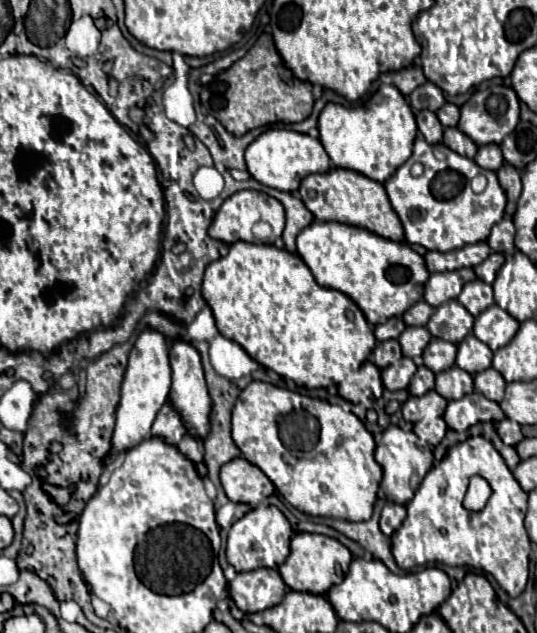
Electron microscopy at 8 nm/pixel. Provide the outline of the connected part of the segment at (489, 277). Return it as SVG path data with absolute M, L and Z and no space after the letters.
M490 253L490 257L486 261L482 261L480 265L474 267L478 279L486 281L486 283L492 283L494 277L496 277L496 271L502 267L504 263L504 255L502 253Z

